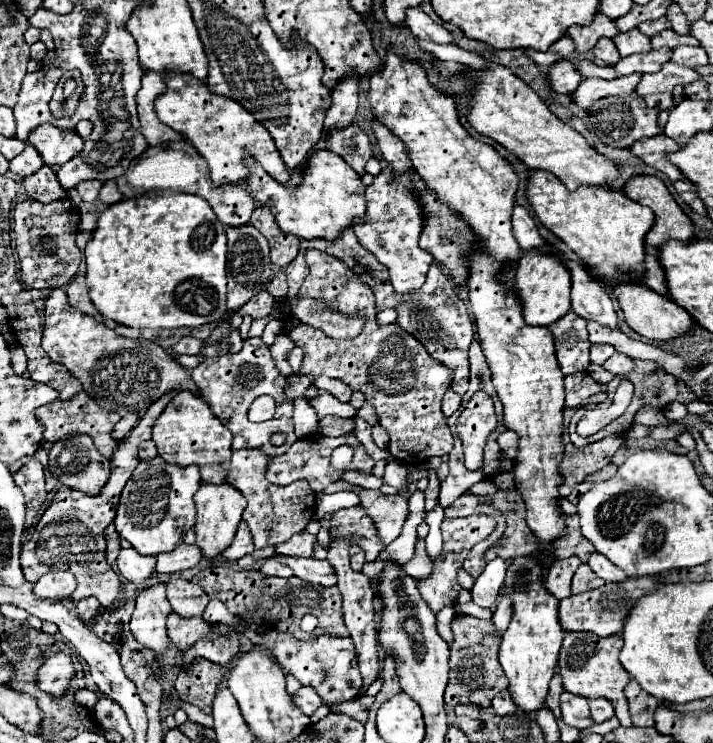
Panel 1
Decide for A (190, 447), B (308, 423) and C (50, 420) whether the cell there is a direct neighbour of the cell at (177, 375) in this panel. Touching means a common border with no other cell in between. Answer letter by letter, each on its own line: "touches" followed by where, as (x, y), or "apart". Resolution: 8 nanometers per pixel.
A: touches (188, 391)
B: apart
C: touches (99, 405)

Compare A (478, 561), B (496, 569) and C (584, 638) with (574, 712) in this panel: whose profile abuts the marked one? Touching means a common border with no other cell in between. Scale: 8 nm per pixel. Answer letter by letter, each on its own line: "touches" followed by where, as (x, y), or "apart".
A: apart
B: apart
C: touches (576, 694)

